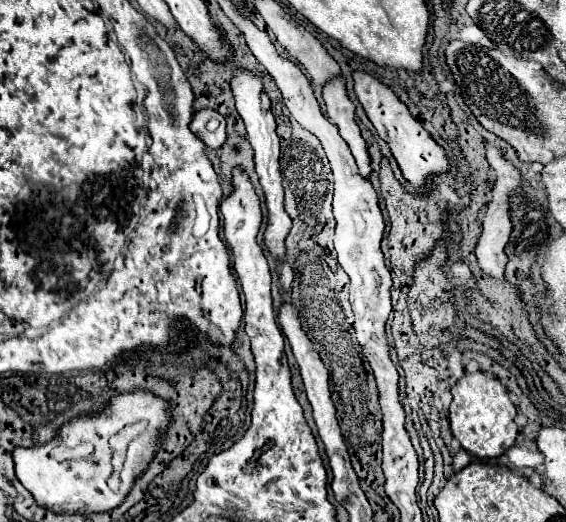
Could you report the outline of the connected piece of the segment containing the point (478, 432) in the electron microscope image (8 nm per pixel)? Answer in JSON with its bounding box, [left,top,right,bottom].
[449,373,517,457]

